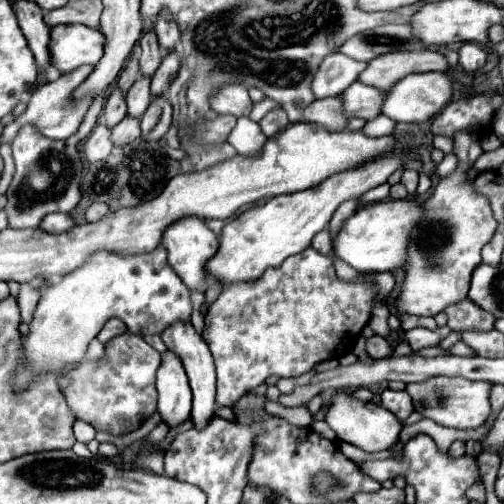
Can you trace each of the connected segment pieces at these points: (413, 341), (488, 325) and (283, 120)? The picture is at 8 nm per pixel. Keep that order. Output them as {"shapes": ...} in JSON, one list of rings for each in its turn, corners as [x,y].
{"shapes":[[[[448,326],[434,328],[434,330],[424,330],[424,328],[412,328],[406,332],[406,338],[410,342],[410,348],[414,352],[428,348],[428,346],[440,346],[440,342],[450,334]]],[[[468,298],[464,302],[458,302],[454,306],[448,306],[448,326],[452,330],[492,330],[496,318]]],[[[274,110],[274,112],[270,112],[268,116],[264,116],[264,118],[260,120],[260,126],[262,126],[262,132],[266,134],[266,138],[272,138],[272,136],[278,134],[280,130],[284,130],[288,124],[290,124],[290,122],[288,122],[284,110]]]]}

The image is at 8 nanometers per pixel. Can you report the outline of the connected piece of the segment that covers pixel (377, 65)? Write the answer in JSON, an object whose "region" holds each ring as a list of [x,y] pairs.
{"region":[[[416,50],[416,52],[392,52],[374,58],[368,68],[360,74],[360,82],[368,86],[376,86],[380,90],[390,90],[400,78],[414,72],[446,72],[448,60],[440,52],[432,50]]]}

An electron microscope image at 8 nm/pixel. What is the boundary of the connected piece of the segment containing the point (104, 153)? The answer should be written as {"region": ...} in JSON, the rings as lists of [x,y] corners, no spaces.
{"region":[[[98,124],[92,134],[88,136],[86,144],[84,144],[84,160],[86,162],[100,162],[104,158],[108,158],[112,150],[112,142],[110,142],[110,130],[102,124]]]}

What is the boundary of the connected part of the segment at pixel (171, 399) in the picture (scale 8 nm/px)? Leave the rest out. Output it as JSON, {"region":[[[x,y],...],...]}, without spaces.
{"region":[[[166,350],[162,354],[162,364],[156,374],[158,388],[158,412],[164,416],[164,422],[172,428],[186,418],[190,418],[192,410],[192,392],[188,386],[188,378],[184,374],[184,366],[176,354]]]}

